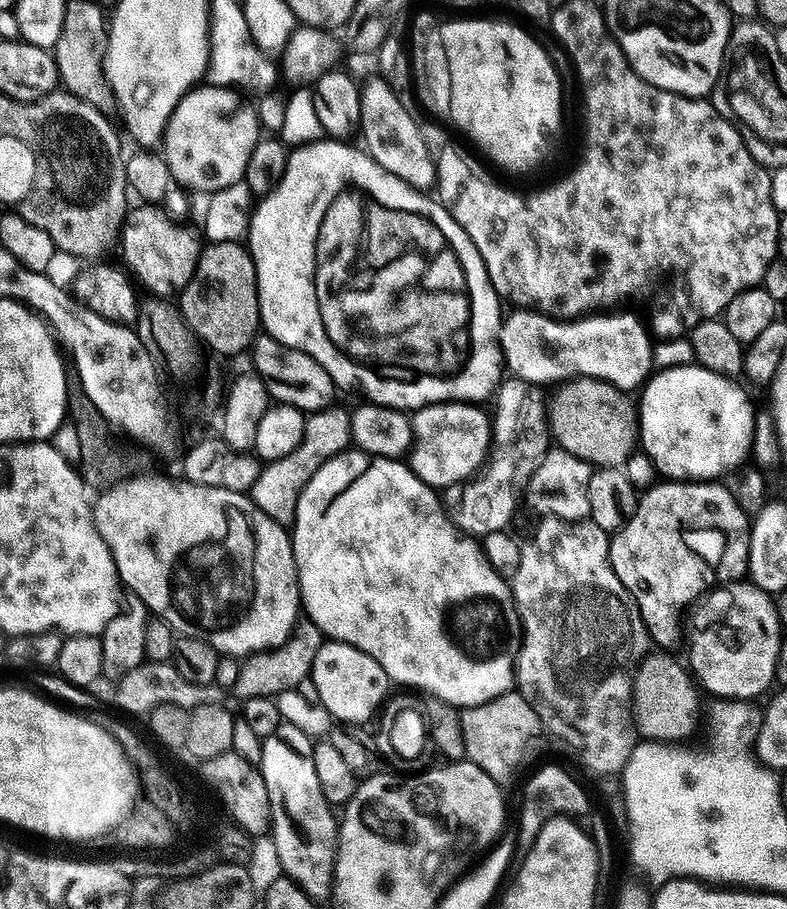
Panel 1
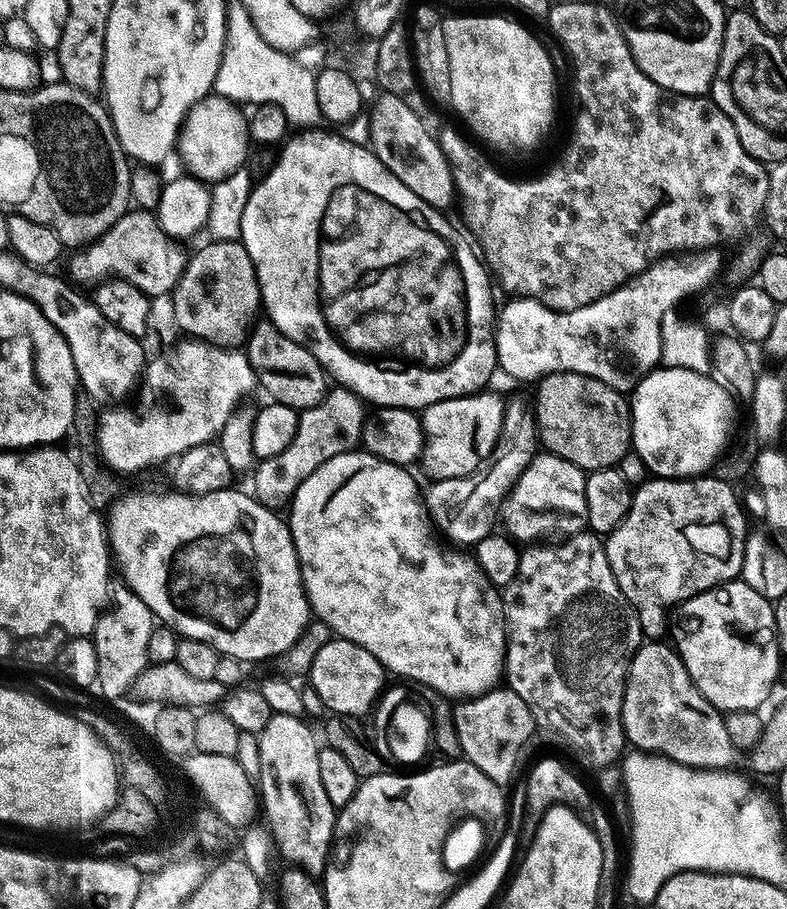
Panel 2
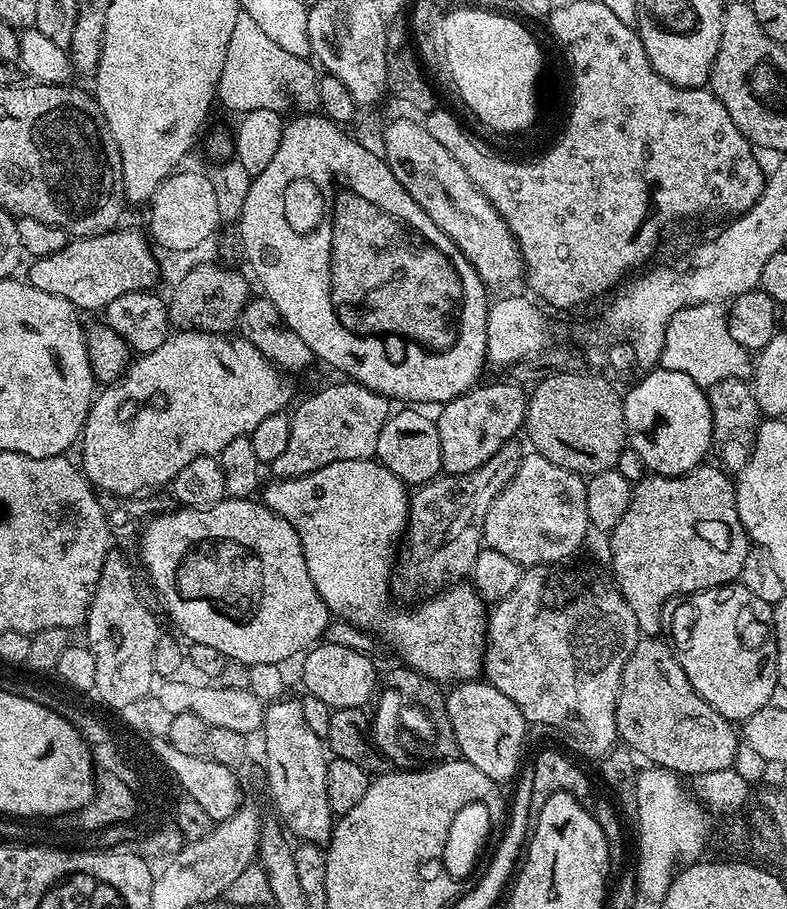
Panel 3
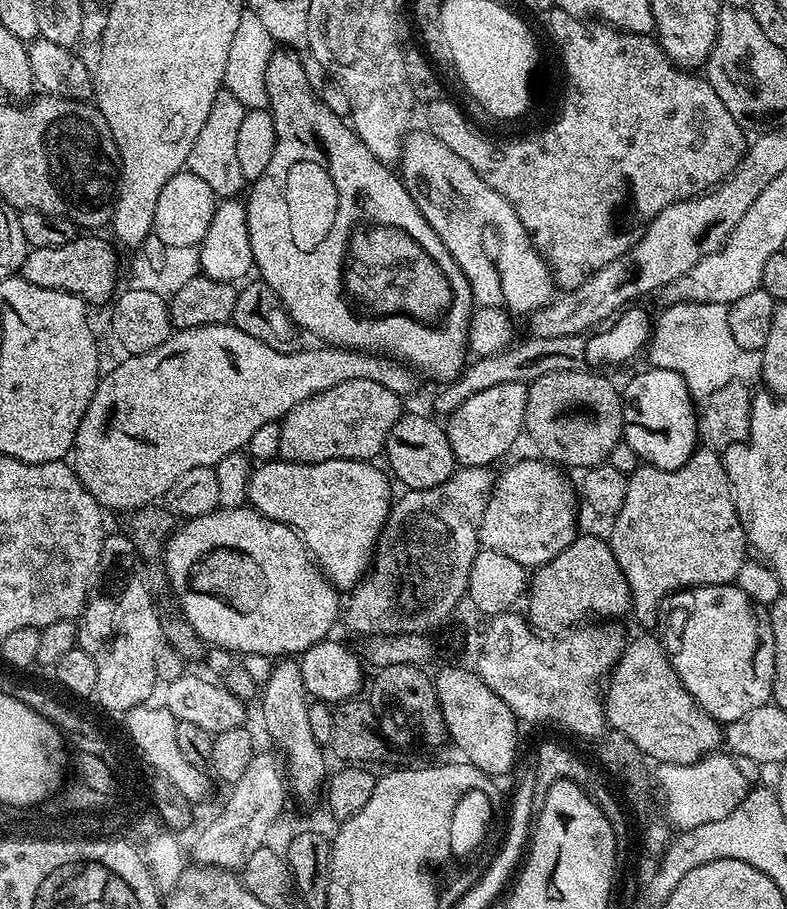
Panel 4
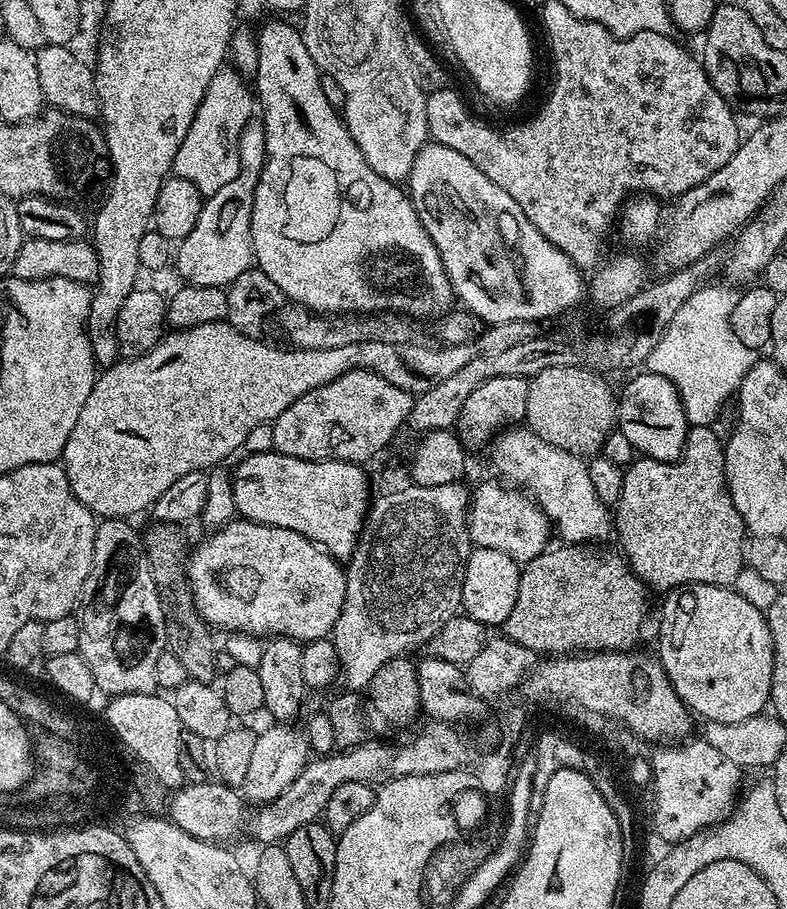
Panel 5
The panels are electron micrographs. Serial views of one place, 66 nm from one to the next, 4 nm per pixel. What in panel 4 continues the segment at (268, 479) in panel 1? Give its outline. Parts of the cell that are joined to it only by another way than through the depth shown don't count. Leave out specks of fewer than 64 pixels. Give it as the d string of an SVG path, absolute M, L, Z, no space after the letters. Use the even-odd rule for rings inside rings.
M369 380L342 382L325 392L306 398L279 421L279 459L295 464L317 464L327 460L366 460L380 456L384 443L402 415L401 397L386 386Z

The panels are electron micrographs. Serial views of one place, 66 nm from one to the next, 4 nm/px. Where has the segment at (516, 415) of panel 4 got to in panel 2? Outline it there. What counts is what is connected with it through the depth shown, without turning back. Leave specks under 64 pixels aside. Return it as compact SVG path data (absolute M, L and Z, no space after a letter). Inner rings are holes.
M481 390L470 396L459 396L442 402L434 402L429 408L423 409L422 465L424 464L432 480L471 476L497 451L504 430L506 400L498 393L488 391Z

